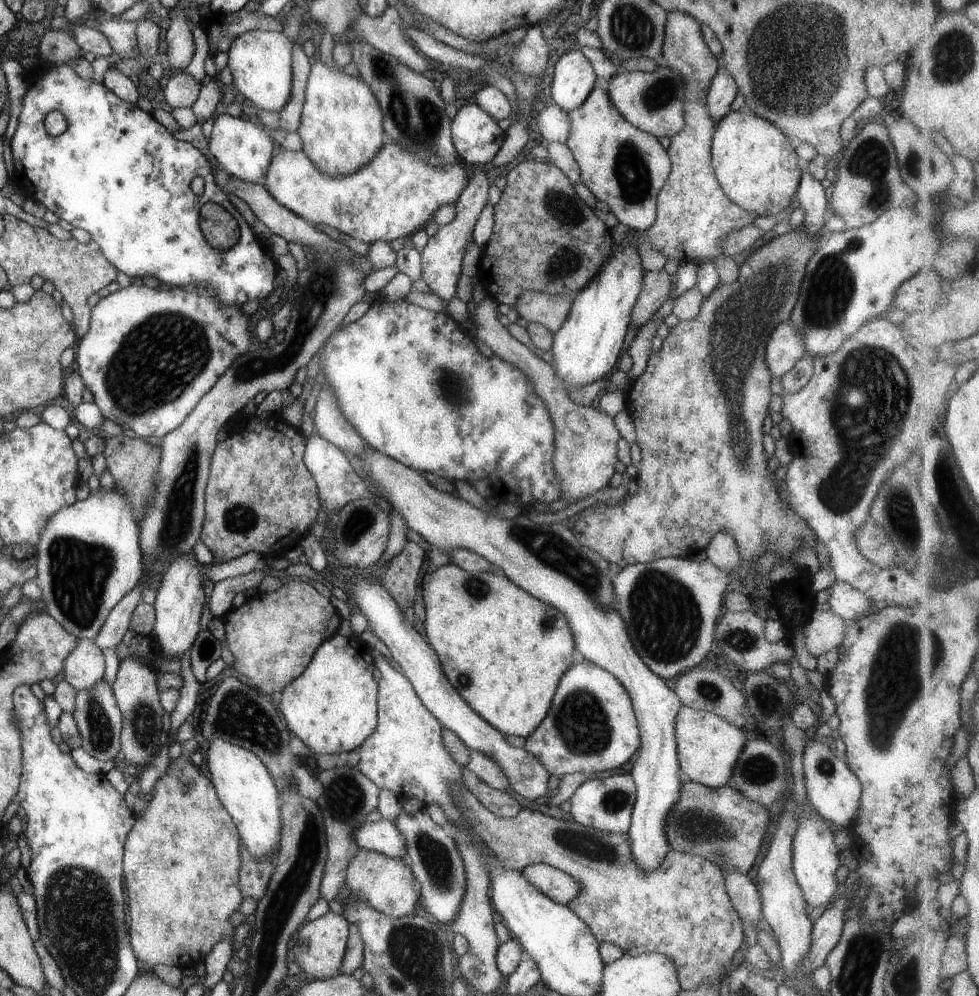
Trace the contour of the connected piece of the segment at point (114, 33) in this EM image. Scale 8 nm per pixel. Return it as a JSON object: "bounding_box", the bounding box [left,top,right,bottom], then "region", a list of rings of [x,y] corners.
{"bounding_box":[98,19,139,59],"region":[[[111,19],[99,20],[98,31],[108,39],[112,51],[122,59],[138,58],[136,30],[139,22]]]}

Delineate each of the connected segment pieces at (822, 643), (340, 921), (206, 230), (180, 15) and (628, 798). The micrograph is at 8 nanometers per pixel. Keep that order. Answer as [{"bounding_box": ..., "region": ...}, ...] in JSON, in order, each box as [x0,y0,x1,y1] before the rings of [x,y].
[{"bounding_box":[803,610,852,658],"region":[[[832,610],[814,611],[808,620],[808,624],[803,628],[808,652],[818,658],[834,647],[841,648],[846,630],[852,624],[852,621],[842,619]]]},{"bounding_box":[293,911,350,979],"region":[[[329,911],[313,922],[305,923],[297,931],[298,941],[293,949],[294,955],[296,955],[295,962],[302,971],[317,979],[328,979],[339,975],[350,937],[349,922],[344,916]]]},{"bounding_box":[199,202,239,249],"region":[[[208,202],[202,206],[199,216],[202,234],[206,236],[210,246],[217,245],[215,249],[226,249],[227,245],[237,242],[239,238],[239,225],[234,216],[219,206]]]},{"bounding_box":[163,8,196,72],"region":[[[186,8],[179,9],[170,21],[170,29],[166,34],[167,38],[163,46],[168,62],[175,72],[178,72],[186,68],[194,58],[196,44],[194,44],[194,34],[192,34],[191,21]]]},{"bounding_box":[569,774,636,834],"region":[[[618,774],[618,776],[608,776],[608,778],[587,780],[569,799],[572,806],[572,818],[576,823],[603,832],[627,834],[630,830],[631,815],[636,801],[635,791],[631,774]]]}]

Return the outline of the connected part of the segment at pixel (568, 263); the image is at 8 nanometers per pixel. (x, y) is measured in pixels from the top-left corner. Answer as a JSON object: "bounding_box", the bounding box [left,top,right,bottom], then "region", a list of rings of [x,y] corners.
{"bounding_box":[477,158,617,308],"region":[[[530,158],[514,166],[502,180],[506,186],[500,202],[494,207],[493,232],[483,249],[477,275],[487,295],[498,304],[515,308],[516,300],[524,292],[576,294],[588,286],[588,282],[600,274],[600,268],[614,254],[612,236],[617,236],[617,233],[606,227],[604,217],[582,201],[570,178],[551,162]]]}

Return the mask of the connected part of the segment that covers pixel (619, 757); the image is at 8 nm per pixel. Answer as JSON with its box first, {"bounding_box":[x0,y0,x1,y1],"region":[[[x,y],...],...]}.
{"bounding_box":[524,660,640,775],"region":[[[584,660],[564,672],[552,705],[540,726],[526,738],[524,749],[540,758],[550,775],[614,770],[627,763],[640,747],[632,702],[616,676]]]}

